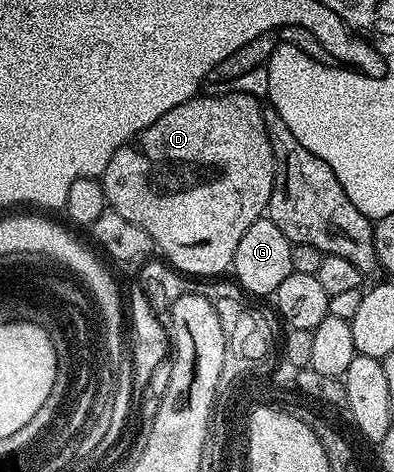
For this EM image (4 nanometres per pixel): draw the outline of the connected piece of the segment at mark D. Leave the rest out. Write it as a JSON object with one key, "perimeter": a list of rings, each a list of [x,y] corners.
{"perimeter":[[[229,91],[226,95],[205,95],[198,94],[196,97],[187,100],[183,105],[175,105],[159,121],[155,121],[147,129],[143,129],[134,139],[122,145],[111,157],[104,175],[100,176],[99,182],[105,191],[105,202],[119,217],[127,217],[139,229],[143,229],[153,238],[154,248],[167,260],[170,267],[181,272],[182,275],[190,277],[221,277],[232,268],[235,249],[239,249],[239,240],[243,233],[255,225],[255,221],[262,218],[269,210],[269,198],[272,195],[273,182],[276,181],[276,157],[272,151],[271,141],[268,140],[268,130],[264,128],[262,100],[255,96],[248,95],[245,91]]]}

